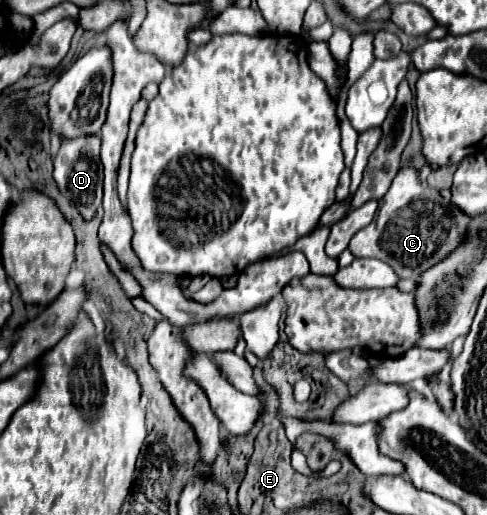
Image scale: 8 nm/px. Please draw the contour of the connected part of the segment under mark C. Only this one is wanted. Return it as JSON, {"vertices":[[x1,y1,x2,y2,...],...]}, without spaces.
{"vertices":[[406,166,396,174,390,190,380,200,374,222,356,234,348,248,356,258,378,258,390,264,400,278,418,278,422,270,440,262,460,246,462,238,466,238,468,220,470,218,446,202,438,190,420,184,418,172]]}

